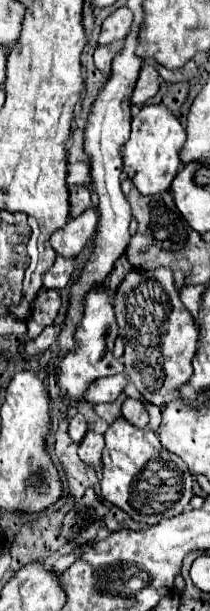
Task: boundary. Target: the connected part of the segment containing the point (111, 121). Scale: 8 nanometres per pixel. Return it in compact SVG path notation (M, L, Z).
M133 24L131 34L125 40L123 50L117 54L113 60L113 72L107 84L99 90L97 100L93 102L93 112L89 118L89 124L85 128L85 152L89 154L91 160L91 176L93 176L93 186L99 198L97 210L99 210L99 232L95 236L95 248L93 254L79 276L79 280L71 286L69 290L69 310L67 310L67 320L63 324L63 332L59 336L59 352L57 358L65 354L65 350L73 348L73 332L79 324L81 310L83 310L83 298L87 290L91 290L97 282L103 282L107 274L113 268L113 262L125 252L129 244L129 222L131 222L131 206L125 200L125 194L121 190L121 172L123 172L123 158L121 158L121 146L129 140L129 124L131 124L131 106L129 106L129 96L133 92L133 86L137 82L137 74L141 68L141 60L135 56L135 46L137 46L137 32L139 26Z

